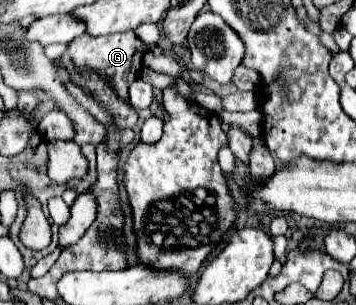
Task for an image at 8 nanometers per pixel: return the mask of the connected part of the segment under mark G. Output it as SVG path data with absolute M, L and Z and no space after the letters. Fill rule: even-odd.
M121 32L121 34L109 34L109 36L79 36L75 38L69 48L63 52L63 56L59 56L57 60L53 60L53 66L57 68L59 74L83 74L83 72L93 72L99 74L103 78L109 80L109 84L113 86L113 90L117 92L117 98L123 100L125 104L129 104L129 96L127 96L127 88L133 80L137 80L137 74L141 70L139 60L143 58L143 54L147 52L147 46L141 44L141 40L133 34L133 32Z

